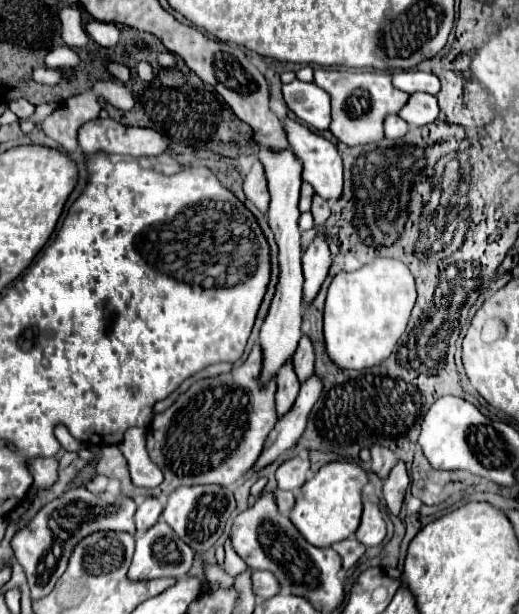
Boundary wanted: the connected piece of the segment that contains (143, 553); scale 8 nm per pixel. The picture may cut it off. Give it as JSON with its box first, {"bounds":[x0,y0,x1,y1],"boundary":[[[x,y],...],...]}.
{"bounds":[129,519,193,581],"boundary":[[[159,519],[153,527],[149,527],[149,531],[145,531],[145,535],[137,537],[137,549],[129,569],[129,579],[133,581],[147,581],[155,577],[183,579],[189,573],[191,565],[193,565],[193,551],[187,547],[187,543],[181,543],[181,539],[173,535],[173,529],[163,519]]]}

